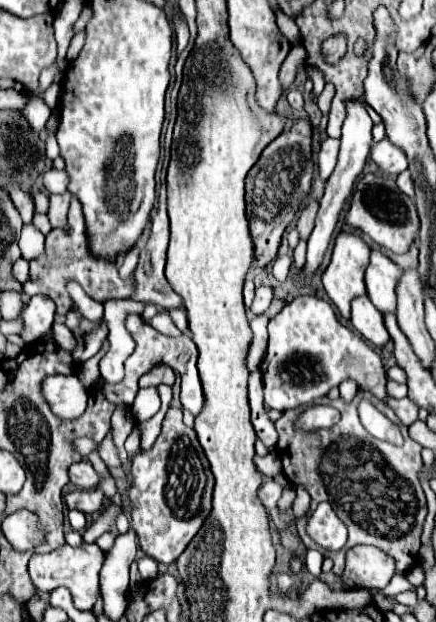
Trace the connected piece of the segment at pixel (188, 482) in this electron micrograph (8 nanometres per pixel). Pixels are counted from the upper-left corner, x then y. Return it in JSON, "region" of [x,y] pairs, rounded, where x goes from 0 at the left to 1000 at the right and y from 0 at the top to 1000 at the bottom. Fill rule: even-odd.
{"region":[[[388,656],[374,691],[351,720],[305,733],[305,778],[296,785],[300,846],[314,855],[323,884],[360,904],[392,907],[429,881],[443,862],[484,826],[489,762],[479,740],[443,688],[420,682],[415,656]]]}

